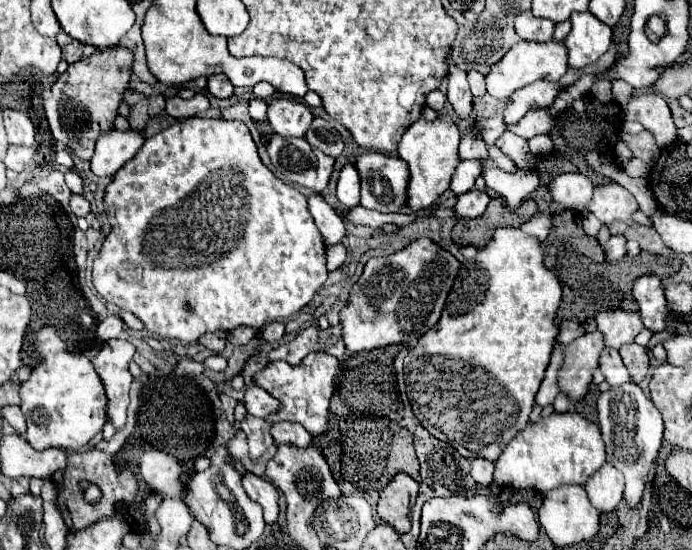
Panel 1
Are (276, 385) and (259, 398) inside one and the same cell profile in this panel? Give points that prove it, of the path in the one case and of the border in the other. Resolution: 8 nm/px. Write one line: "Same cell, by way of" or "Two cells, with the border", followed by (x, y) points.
Two cells, with the border (256, 384), (282, 401), (282, 409), (276, 415), (270, 416), (266, 420)

